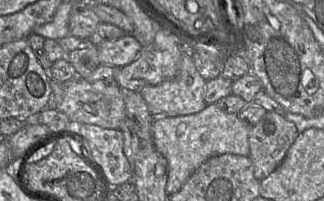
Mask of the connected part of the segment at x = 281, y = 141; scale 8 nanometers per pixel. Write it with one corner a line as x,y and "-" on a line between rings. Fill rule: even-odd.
270,111
249,129
249,157
253,164
254,176
259,181
264,180
280,166
298,135
293,122

